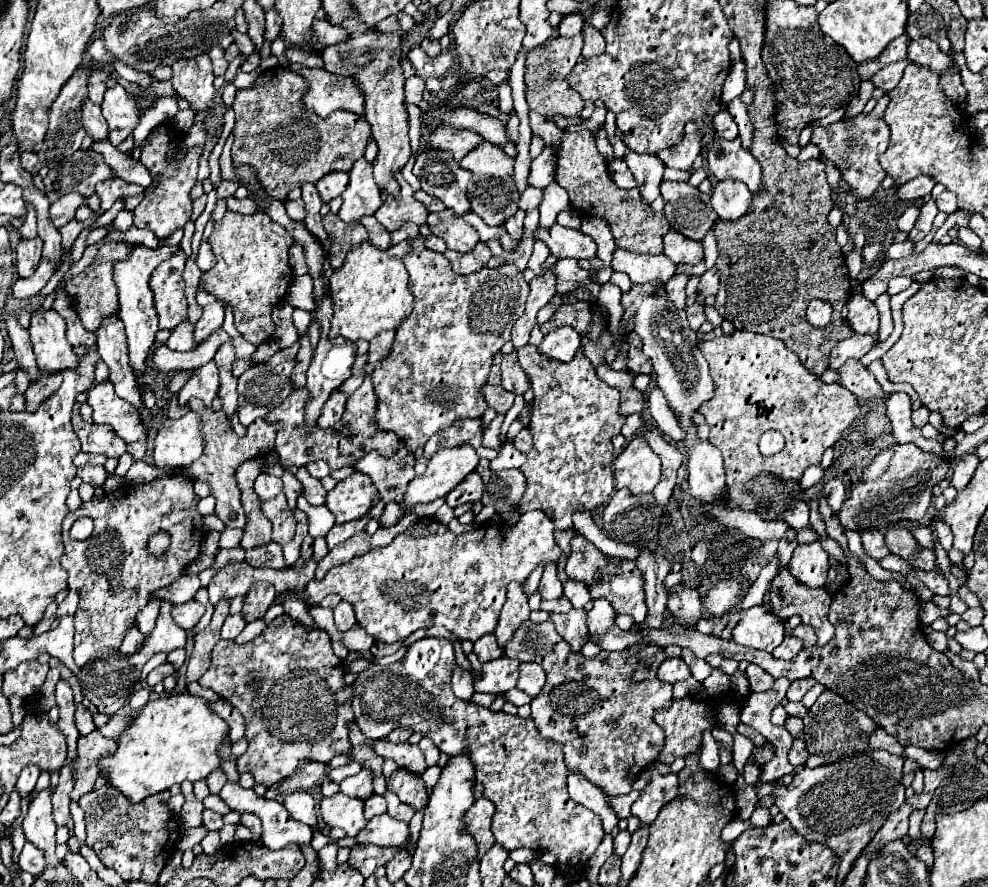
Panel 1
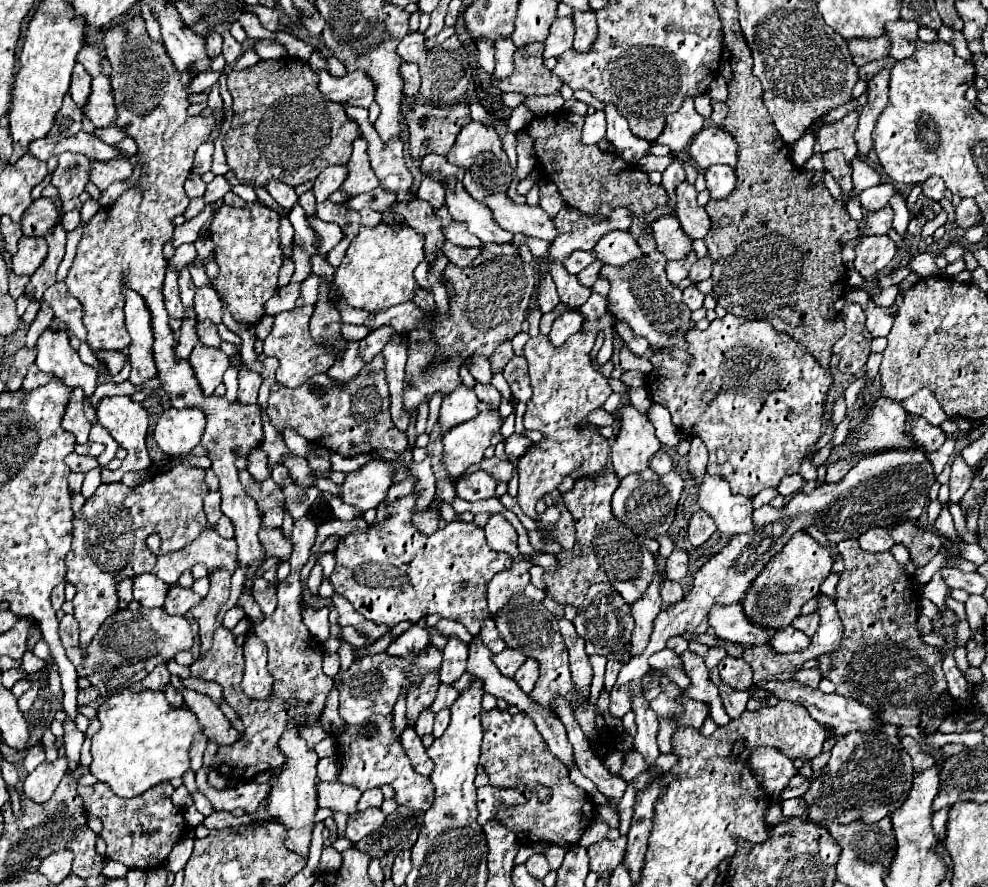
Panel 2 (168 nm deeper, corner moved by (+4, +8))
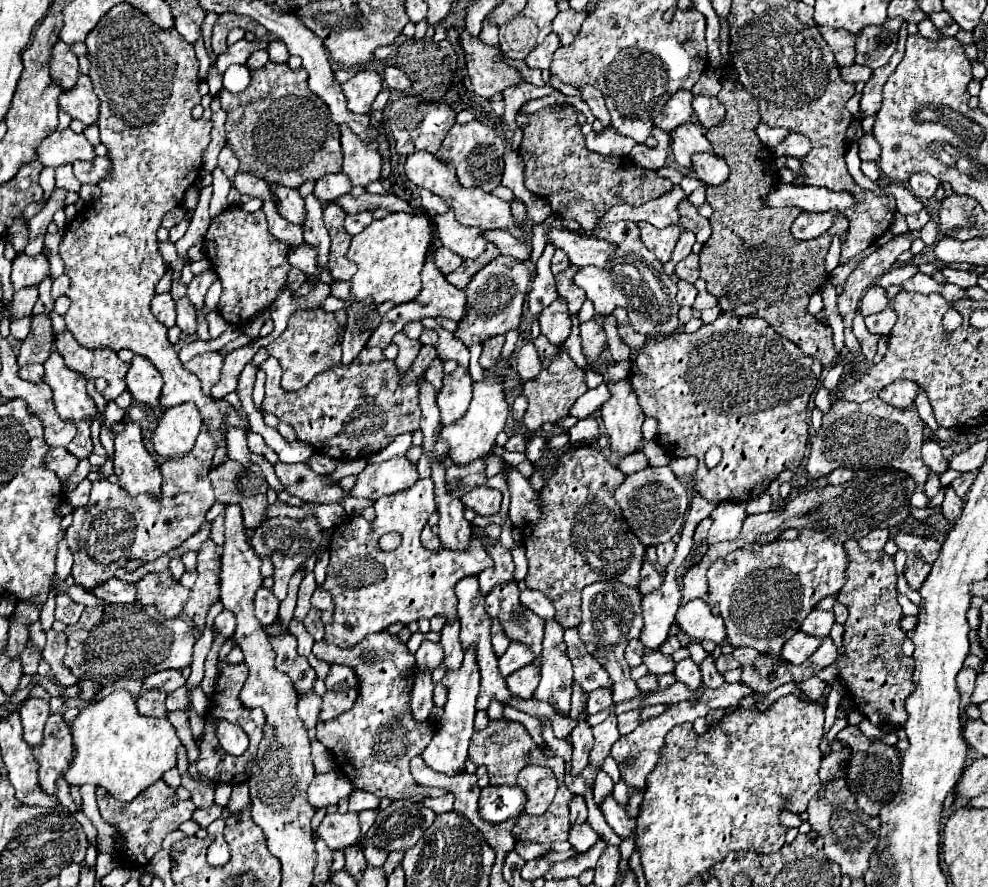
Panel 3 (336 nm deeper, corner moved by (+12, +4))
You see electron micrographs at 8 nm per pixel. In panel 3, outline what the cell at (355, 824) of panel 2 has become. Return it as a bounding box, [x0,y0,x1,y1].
[316,812,360,850]

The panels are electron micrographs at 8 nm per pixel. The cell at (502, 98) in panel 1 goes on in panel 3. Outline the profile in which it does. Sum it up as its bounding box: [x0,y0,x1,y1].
[480,24,498,46]

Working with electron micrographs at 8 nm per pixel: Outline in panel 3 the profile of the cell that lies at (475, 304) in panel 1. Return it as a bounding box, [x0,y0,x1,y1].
[454,256,532,346]

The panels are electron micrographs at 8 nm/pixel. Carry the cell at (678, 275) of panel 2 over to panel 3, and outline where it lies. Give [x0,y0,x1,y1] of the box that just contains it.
[664,230,696,276]

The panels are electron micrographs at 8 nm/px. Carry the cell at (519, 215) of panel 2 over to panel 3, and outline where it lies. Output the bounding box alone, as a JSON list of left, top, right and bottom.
[404,152,524,230]

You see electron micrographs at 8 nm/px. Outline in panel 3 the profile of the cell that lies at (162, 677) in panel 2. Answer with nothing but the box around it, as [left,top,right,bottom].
[136,690,166,718]

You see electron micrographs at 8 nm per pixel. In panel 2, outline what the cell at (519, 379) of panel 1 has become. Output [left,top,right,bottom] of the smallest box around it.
[504,356,530,402]

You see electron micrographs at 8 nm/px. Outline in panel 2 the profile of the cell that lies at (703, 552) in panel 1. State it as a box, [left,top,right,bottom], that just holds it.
[688,510,716,546]

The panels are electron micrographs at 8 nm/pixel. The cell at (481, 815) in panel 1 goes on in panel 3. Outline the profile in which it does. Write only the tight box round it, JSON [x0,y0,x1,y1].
[480,786,526,824]

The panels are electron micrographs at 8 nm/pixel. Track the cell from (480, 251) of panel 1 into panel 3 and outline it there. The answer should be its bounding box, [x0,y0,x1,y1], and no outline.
[436,246,462,274]

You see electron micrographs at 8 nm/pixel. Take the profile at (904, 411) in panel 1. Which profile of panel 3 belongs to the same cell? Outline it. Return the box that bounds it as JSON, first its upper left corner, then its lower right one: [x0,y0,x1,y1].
[922,440,948,474]

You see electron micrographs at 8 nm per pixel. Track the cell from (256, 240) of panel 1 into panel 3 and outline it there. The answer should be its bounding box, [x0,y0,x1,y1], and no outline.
[204,204,290,328]

